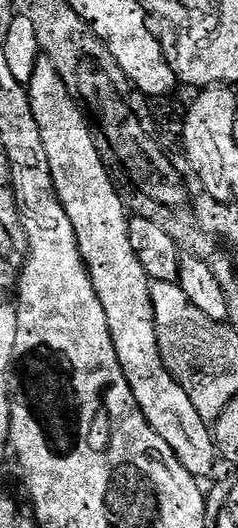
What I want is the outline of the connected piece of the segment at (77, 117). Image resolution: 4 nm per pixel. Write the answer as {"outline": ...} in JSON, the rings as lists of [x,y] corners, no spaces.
{"outline":[[[45,55],[39,56],[36,69],[32,71],[28,92],[36,127],[40,127],[40,139],[44,139],[48,167],[52,167],[56,195],[64,211],[68,211],[68,219],[72,219],[72,231],[76,231],[80,255],[92,279],[92,287],[96,287],[100,307],[104,307],[104,316],[108,318],[112,347],[116,347],[116,359],[120,359],[124,379],[128,379],[128,387],[132,387],[132,395],[136,395],[136,403],[144,419],[148,419],[148,427],[172,447],[184,471],[205,479],[220,461],[214,435],[200,411],[196,411],[192,399],[188,399],[188,391],[184,391],[168,367],[164,367],[150,298],[152,282],[144,267],[140,267],[136,251],[132,251],[126,204],[100,159],[86,114],[75,103],[64,79],[60,79],[60,71],[56,71],[52,59]]]}

